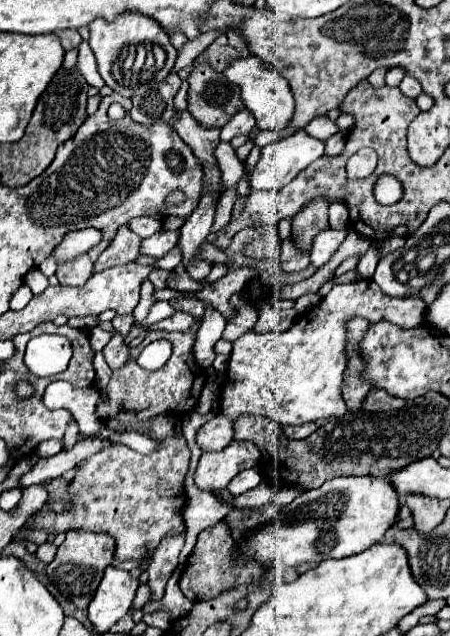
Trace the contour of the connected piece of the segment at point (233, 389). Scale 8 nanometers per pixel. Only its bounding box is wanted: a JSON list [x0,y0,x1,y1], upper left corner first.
[219,279,425,427]

